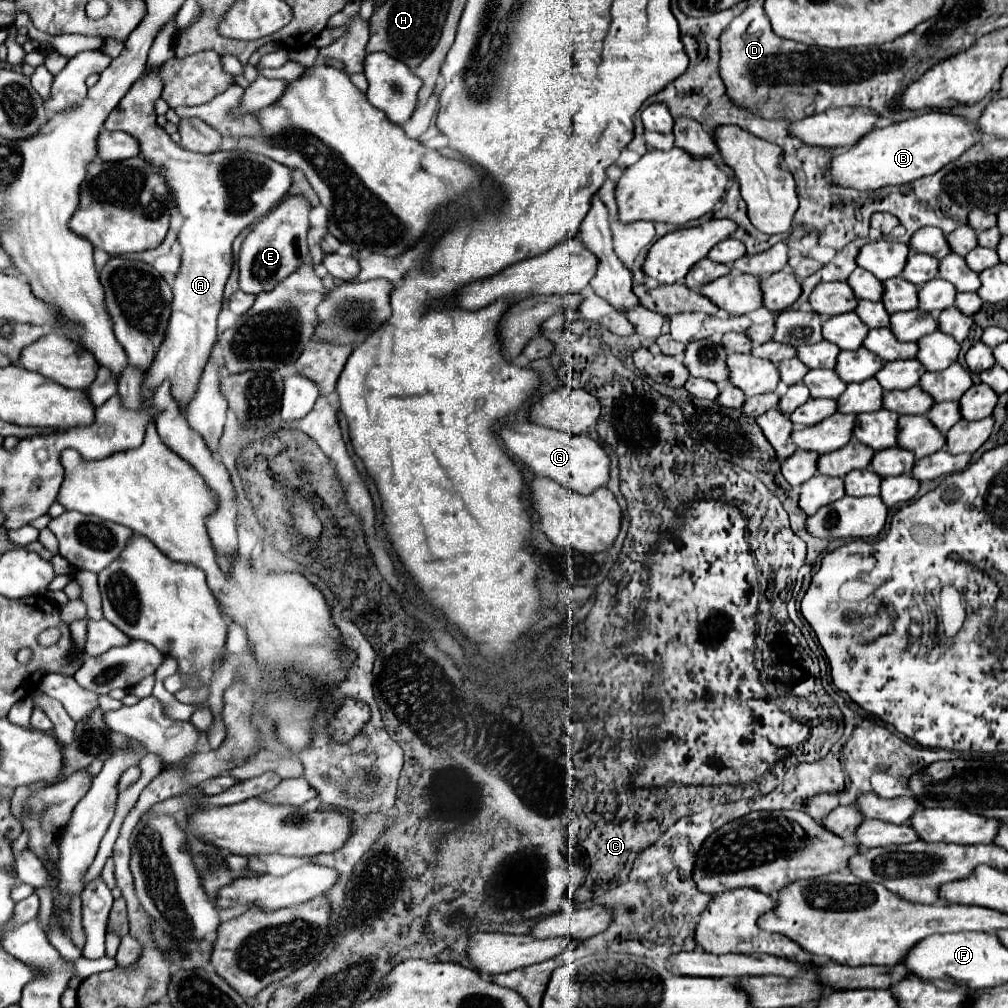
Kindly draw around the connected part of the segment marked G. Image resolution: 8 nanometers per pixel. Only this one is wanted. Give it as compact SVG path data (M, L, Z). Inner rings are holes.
M519 421L513 425L505 425L501 429L501 439L509 455L523 461L535 475L549 477L579 495L591 495L593 491L609 483L611 457L601 447L601 443L589 437L587 433L567 435L567 433L557 433L555 429L545 429L531 421Z

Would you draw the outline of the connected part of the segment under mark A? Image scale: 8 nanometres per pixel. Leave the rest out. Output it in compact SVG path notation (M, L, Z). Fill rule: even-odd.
M161 67L149 69L131 85L131 89L107 117L105 129L129 133L139 141L143 159L165 179L183 215L183 227L179 231L183 253L181 269L173 283L171 321L167 337L145 379L143 395L149 387L169 379L173 397L185 407L193 397L201 369L207 363L211 347L217 339L217 315L221 311L223 287L233 269L231 245L245 227L267 215L283 199L283 195L287 195L291 175L285 165L257 153L233 149L203 155L181 149L155 121L155 101L161 97L163 89L159 69Z

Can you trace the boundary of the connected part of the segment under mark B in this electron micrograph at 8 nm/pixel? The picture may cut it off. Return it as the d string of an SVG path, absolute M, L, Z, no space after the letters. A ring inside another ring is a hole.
M941 111L923 113L919 117L899 121L867 133L849 151L835 155L831 159L827 177L833 183L839 183L843 187L853 187L859 191L911 183L915 179L933 175L947 163L959 159L967 149L971 149L977 143L975 133L979 133L977 125L963 115L941 113Z

